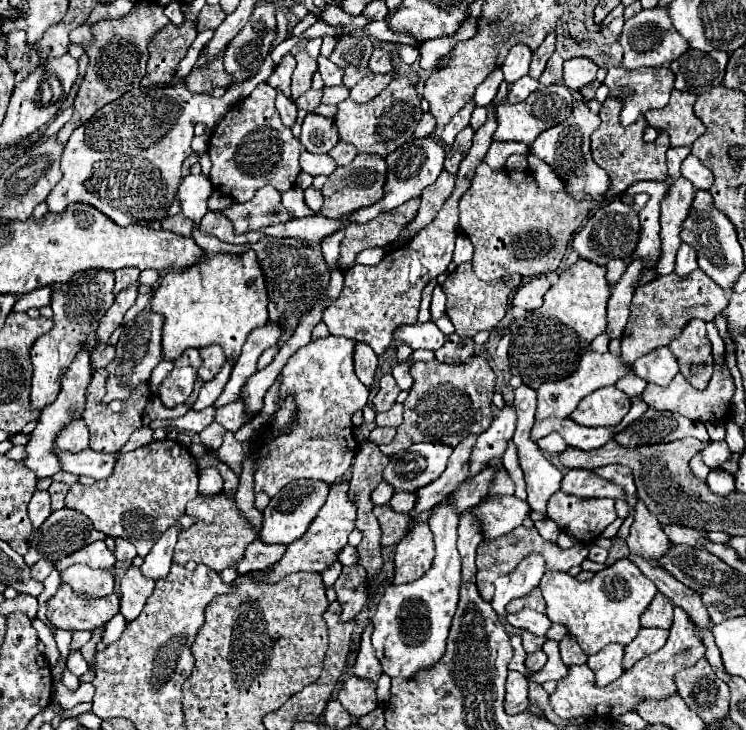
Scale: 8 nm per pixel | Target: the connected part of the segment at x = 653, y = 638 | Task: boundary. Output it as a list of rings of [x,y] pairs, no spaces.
[[[641,628],[637,638],[625,646],[623,668],[631,668],[639,658],[657,652],[667,642],[667,630],[661,628]]]

